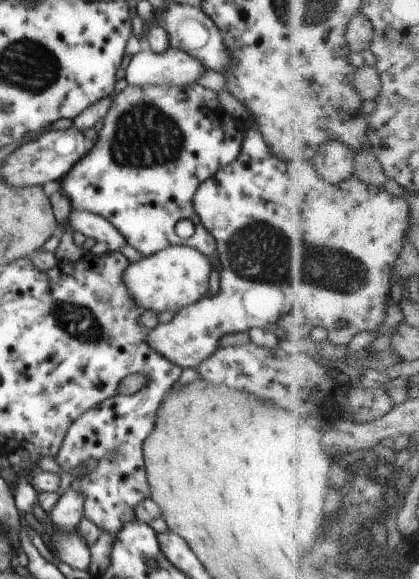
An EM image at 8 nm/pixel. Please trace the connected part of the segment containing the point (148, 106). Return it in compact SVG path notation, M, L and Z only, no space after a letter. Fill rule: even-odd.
M198 82L188 84L184 87L178 86L127 86L112 102L108 113L103 117L104 123L102 123L102 129L98 131L98 138L95 144L91 145L89 151L85 156L80 158L70 171L60 179L60 189L64 192L64 195L68 197L72 210L84 210L91 214L96 214L107 219L122 233L126 238L127 244L140 251L142 257L148 257L154 255L154 253L160 250L166 249L168 246L190 246L197 249L200 253L210 257L214 255L216 257L217 245L212 234L202 225L198 214L195 212L192 200L195 197L198 186L206 181L209 177L212 177L220 168L225 168L226 165L231 164L241 152L243 144L244 133L242 133L242 118L238 121L238 118L234 119L224 107L218 102L217 92L205 88ZM180 219L189 219L192 221L195 227L194 234L189 238L180 238L174 226Z

